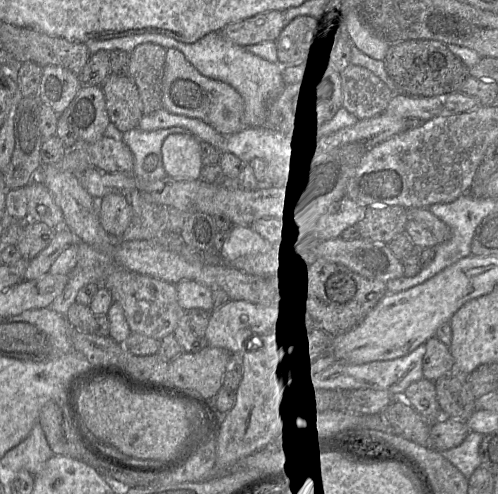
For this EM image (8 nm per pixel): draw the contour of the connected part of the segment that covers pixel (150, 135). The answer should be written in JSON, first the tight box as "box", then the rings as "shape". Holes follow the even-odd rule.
{"box":[122,127,190,182],"shape":[[[139,127],[122,133],[122,141],[134,155],[134,168],[132,176],[135,181],[153,182],[167,176],[163,167],[161,148],[165,138],[172,133],[190,133],[182,127],[143,131]],[[152,162],[156,169],[152,170]]]}

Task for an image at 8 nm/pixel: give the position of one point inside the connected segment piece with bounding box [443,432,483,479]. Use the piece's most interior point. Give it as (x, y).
(465, 458)

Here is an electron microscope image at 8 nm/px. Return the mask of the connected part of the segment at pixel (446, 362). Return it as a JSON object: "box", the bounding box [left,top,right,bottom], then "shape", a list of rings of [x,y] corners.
{"box":[423,336,455,381],"shape":[[[435,336],[425,342],[426,351],[423,357],[423,377],[430,381],[455,373],[454,359],[449,347]]]}

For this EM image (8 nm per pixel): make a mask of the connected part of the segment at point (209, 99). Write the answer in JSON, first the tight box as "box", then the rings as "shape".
{"box":[161,48,244,136],"shape":[[[174,48],[166,49],[161,107],[174,114],[201,119],[224,136],[244,128],[241,95],[230,84],[202,74],[181,51]]]}

